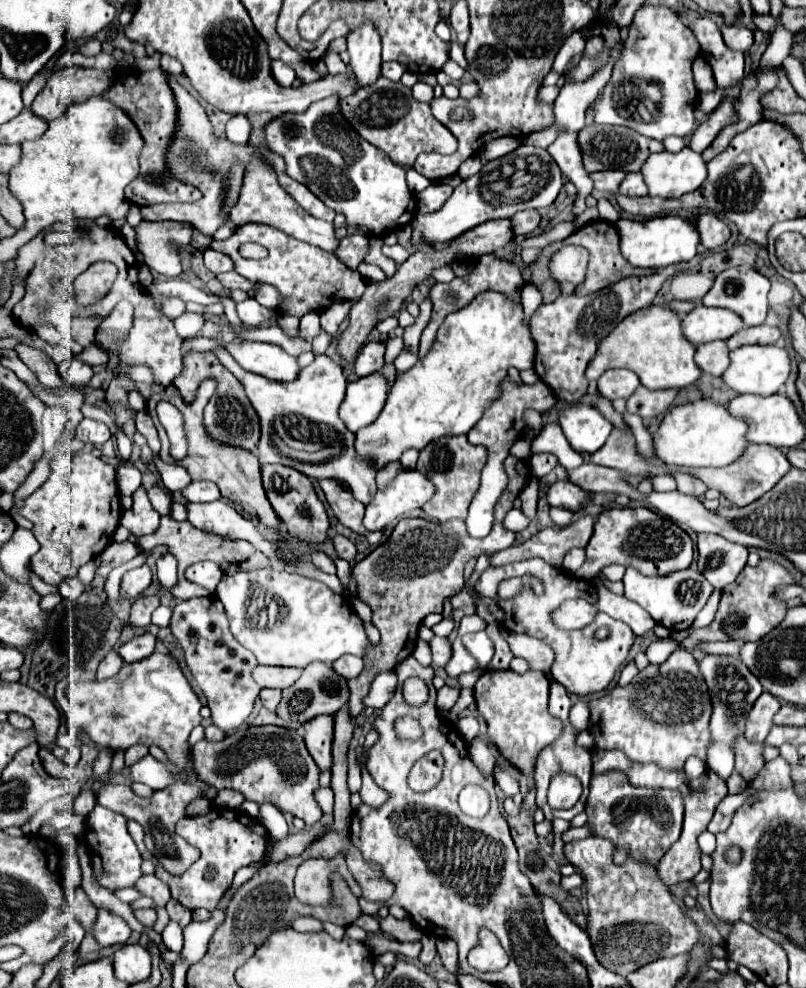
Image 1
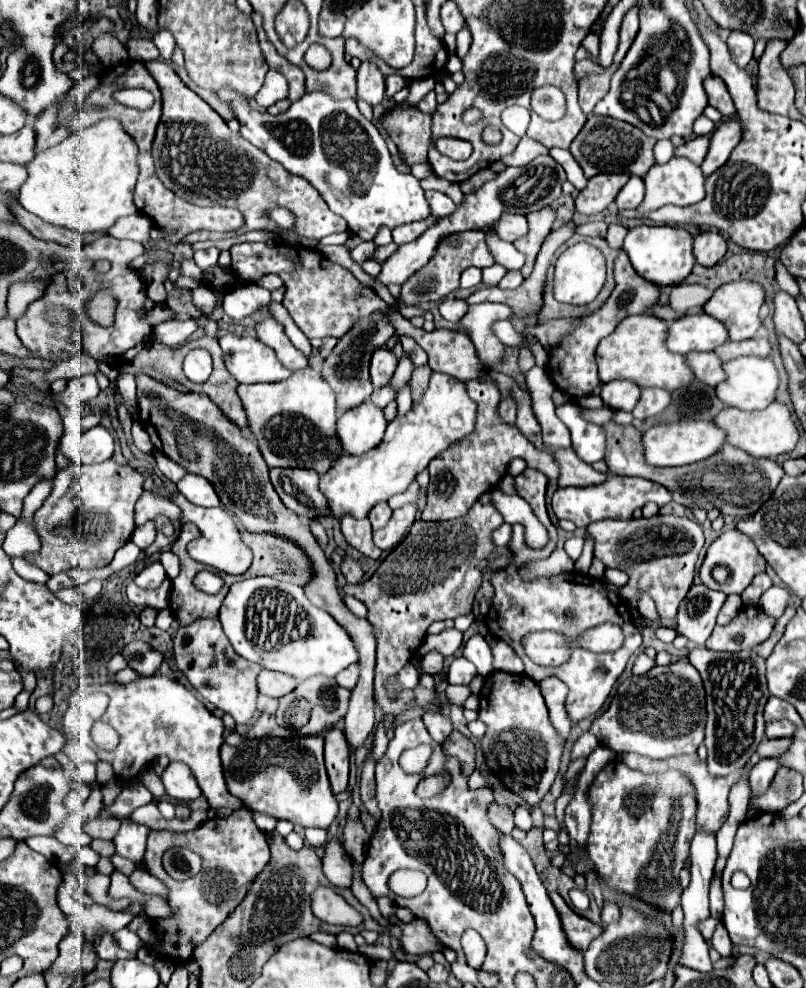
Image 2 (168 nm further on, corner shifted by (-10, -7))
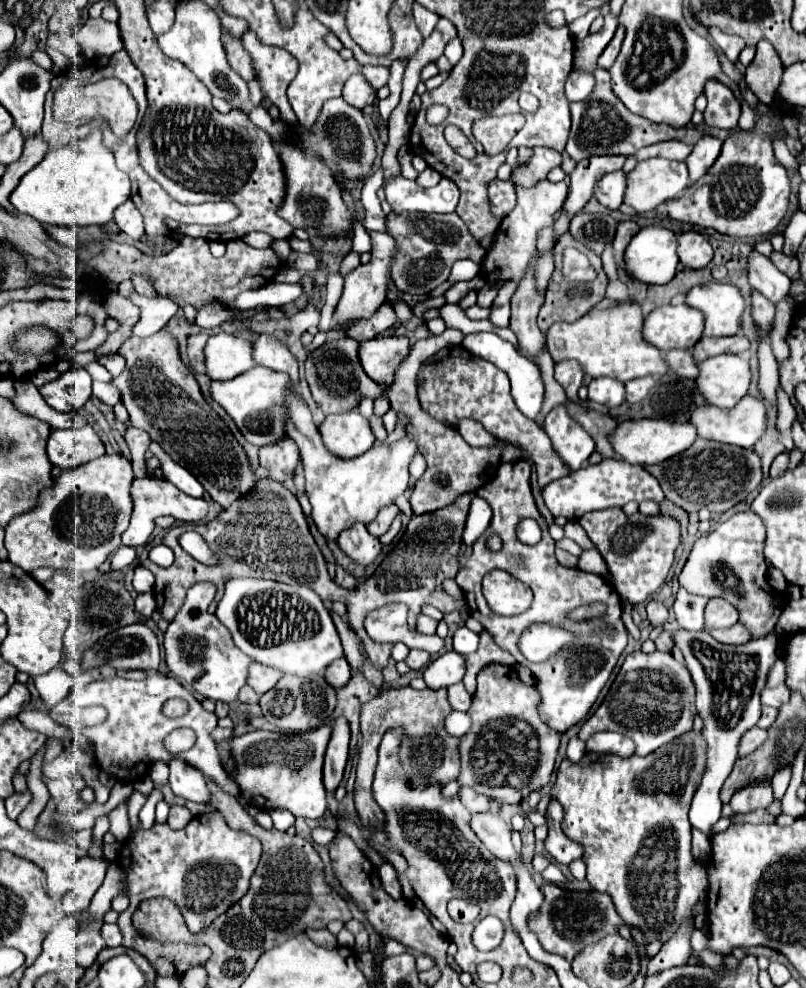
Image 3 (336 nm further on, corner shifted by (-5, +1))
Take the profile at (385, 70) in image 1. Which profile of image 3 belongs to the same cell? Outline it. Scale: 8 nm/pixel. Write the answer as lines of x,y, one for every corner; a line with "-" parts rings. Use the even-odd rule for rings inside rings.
362,66
362,76
368,80
368,84
378,90
382,86
386,86
388,82
388,68
384,66

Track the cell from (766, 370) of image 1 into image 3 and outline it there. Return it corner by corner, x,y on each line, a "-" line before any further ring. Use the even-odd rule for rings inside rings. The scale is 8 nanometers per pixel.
718,354
698,364
696,386
708,404
732,408
748,394
750,368
748,360
738,354

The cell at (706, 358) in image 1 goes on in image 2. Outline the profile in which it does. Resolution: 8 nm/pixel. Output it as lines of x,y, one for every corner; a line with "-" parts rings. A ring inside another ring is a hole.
691,352
687,362
691,364
697,380
707,386
717,386
725,378
723,362
719,356
715,356
715,352

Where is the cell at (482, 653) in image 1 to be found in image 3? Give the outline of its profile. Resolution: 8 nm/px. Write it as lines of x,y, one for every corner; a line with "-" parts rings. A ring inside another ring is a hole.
460,626
454,632
454,650
458,654
472,654
478,648
478,634
468,630
466,626

